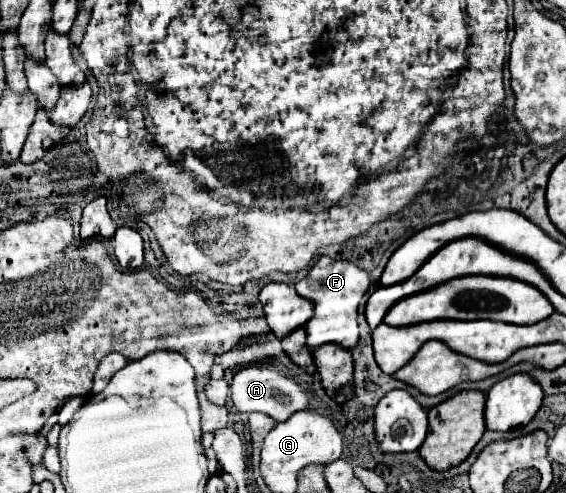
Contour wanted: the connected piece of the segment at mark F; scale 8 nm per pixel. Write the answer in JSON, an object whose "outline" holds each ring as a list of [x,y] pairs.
{"outline":[[[320,257],[318,263],[308,271],[308,275],[296,283],[300,297],[314,301],[314,317],[304,325],[306,345],[316,349],[326,343],[336,343],[344,349],[352,349],[358,343],[358,305],[368,291],[368,273],[350,261],[334,261],[330,257]]]}

